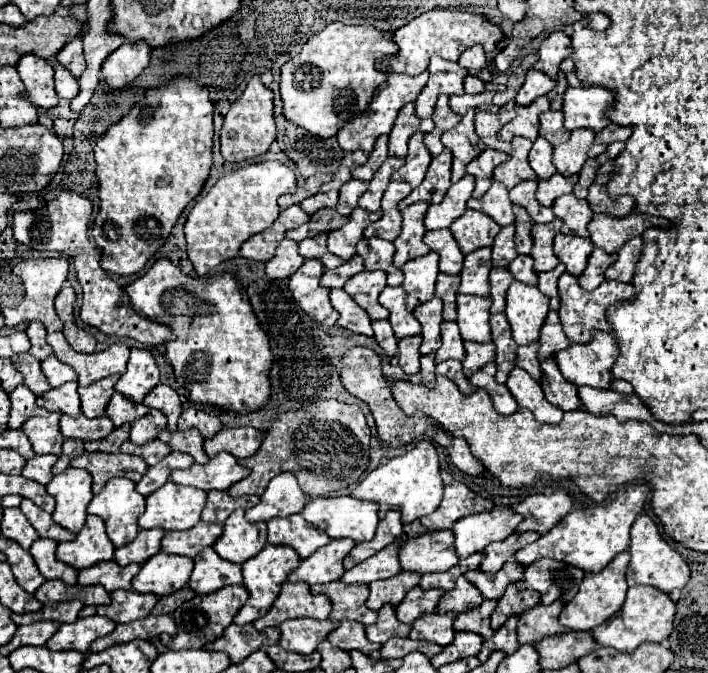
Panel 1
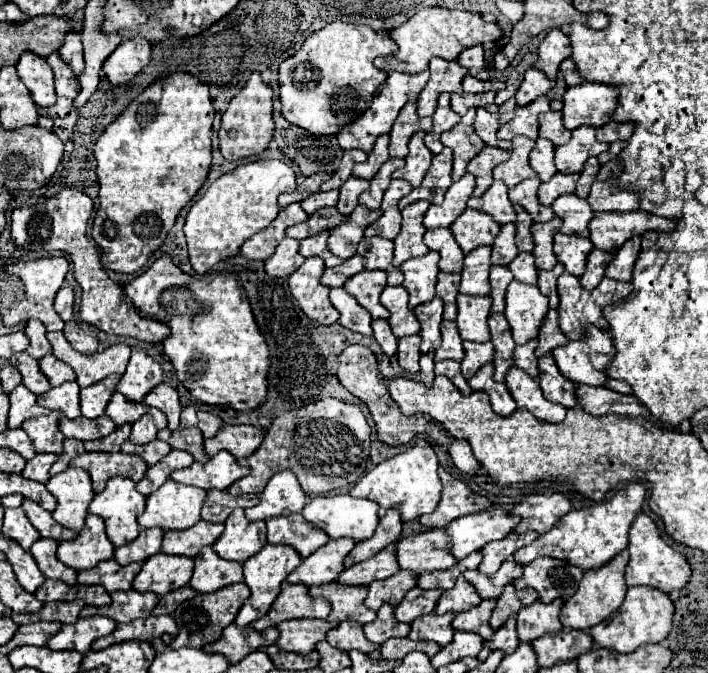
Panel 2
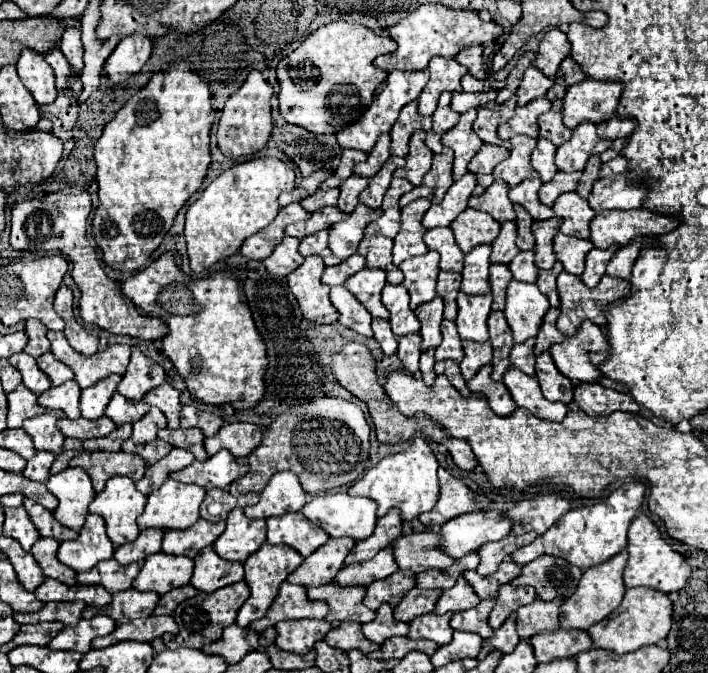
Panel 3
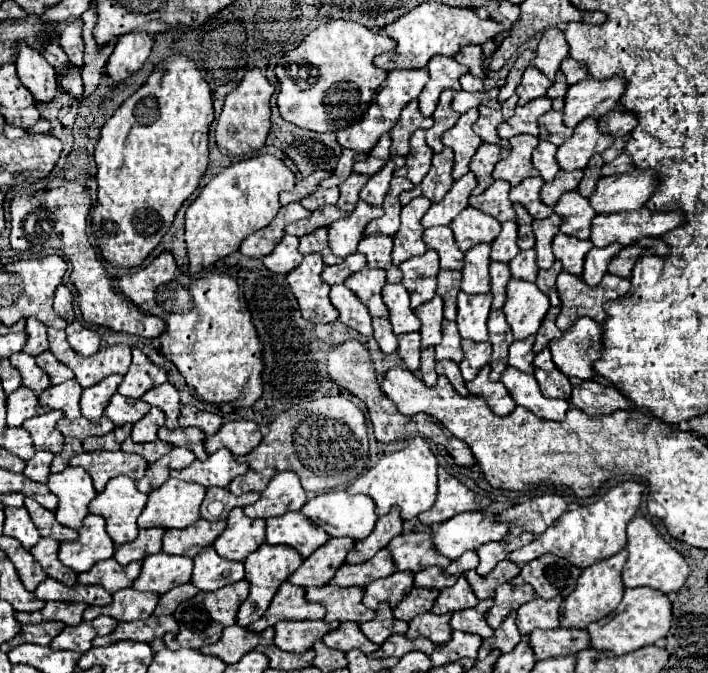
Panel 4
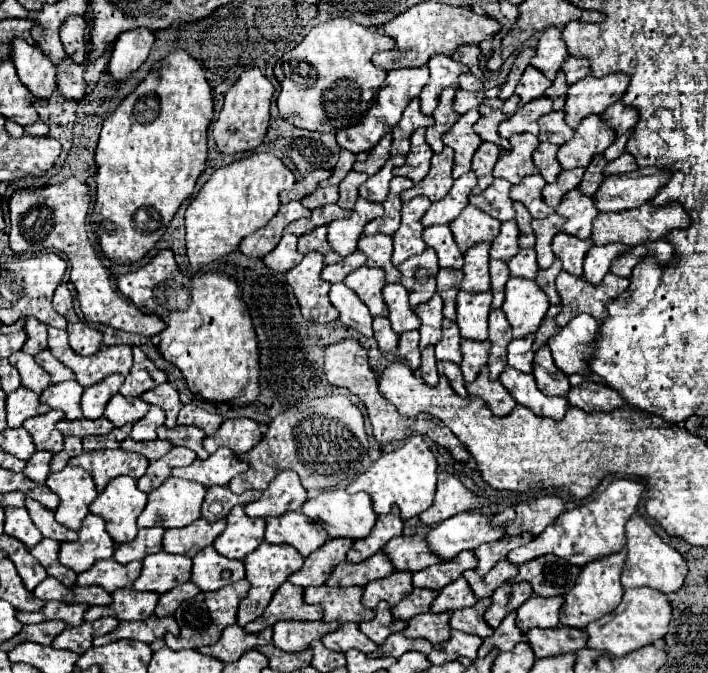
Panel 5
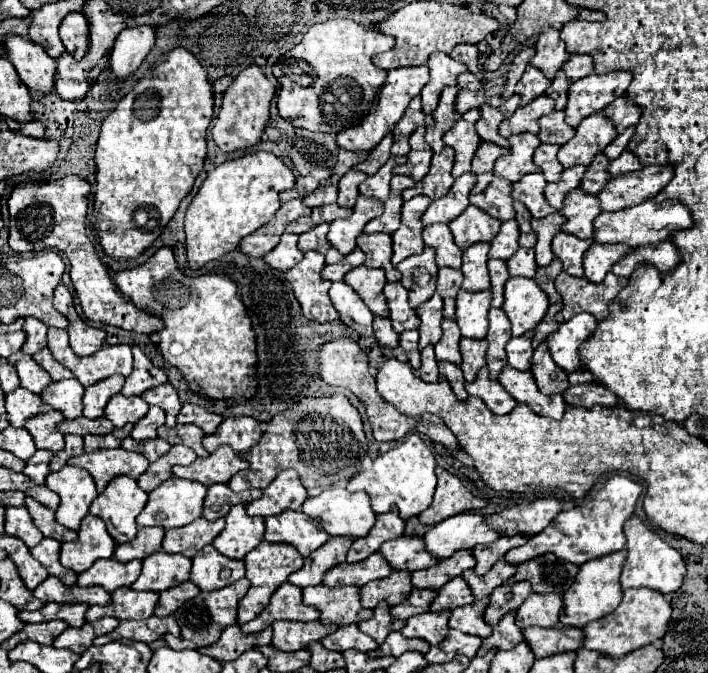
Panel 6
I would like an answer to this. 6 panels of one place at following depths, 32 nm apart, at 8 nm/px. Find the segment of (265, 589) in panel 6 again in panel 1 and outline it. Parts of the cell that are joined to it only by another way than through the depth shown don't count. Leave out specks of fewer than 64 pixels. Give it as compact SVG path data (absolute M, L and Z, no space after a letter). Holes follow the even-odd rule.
M268 544L260 554L256 554L254 558L250 558L248 562L242 564L242 572L244 572L244 586L246 590L250 592L250 598L248 602L240 608L240 612L234 616L234 622L238 626L244 626L244 624L250 624L254 622L256 618L264 616L268 612L268 608L272 608L276 596L280 594L280 586L286 582L288 574L292 570L296 570L300 566L300 558L298 554L290 548L290 546L272 546Z

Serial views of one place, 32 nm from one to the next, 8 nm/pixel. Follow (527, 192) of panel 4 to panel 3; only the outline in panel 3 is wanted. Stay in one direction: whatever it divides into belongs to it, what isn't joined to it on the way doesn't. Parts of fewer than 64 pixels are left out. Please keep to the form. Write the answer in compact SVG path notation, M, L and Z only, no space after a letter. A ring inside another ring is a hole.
M528 178L528 180L520 182L518 186L514 186L510 190L510 200L514 204L518 202L520 206L524 206L534 220L550 220L554 216L554 210L548 208L548 206L544 206L538 200L540 186L542 186L542 180L540 178Z

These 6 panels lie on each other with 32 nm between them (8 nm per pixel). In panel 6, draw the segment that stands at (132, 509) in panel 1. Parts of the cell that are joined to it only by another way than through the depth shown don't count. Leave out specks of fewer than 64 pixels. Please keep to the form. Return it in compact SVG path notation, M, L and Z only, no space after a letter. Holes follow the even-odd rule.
M120 476L96 496L94 504L90 506L90 514L102 518L114 542L122 544L136 538L136 516L146 506L146 500L148 494L138 488L134 478Z

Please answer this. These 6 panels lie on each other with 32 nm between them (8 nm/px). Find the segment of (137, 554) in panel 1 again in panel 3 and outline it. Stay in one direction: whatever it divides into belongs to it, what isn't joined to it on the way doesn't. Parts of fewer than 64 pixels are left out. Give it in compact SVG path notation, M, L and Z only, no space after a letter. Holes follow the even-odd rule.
M152 528L152 530L142 530L140 536L134 542L128 542L124 546L118 546L114 552L114 558L118 564L128 566L132 562L144 562L148 556L160 552L162 546L162 528Z

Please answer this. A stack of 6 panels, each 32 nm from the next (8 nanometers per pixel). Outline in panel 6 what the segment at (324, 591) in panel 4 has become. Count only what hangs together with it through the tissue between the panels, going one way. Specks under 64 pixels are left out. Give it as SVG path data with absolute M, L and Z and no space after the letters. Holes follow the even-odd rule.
M308 586L304 588L304 604L316 606L320 610L320 622L324 624L352 624L370 620L374 616L372 610L362 608L360 604L360 588L356 586Z

